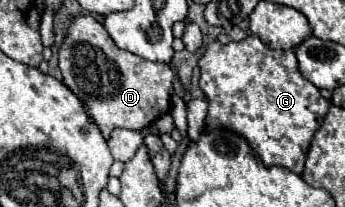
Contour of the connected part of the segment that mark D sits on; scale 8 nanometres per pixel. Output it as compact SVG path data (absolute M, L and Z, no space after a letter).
M76 16L68 38L60 46L62 82L80 98L86 114L108 140L114 128L144 130L172 108L174 72L164 62L150 62L132 52L120 50L106 28L94 16Z

